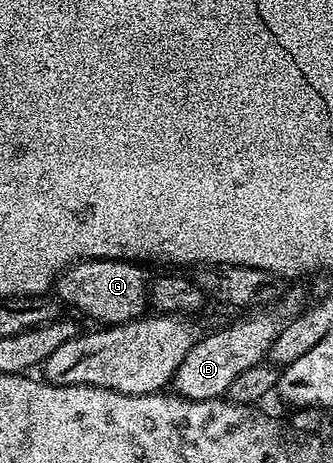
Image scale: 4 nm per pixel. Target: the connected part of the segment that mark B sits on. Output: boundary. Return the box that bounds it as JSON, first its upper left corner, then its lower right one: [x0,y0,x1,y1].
[174,311,281,401]

